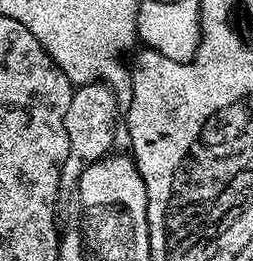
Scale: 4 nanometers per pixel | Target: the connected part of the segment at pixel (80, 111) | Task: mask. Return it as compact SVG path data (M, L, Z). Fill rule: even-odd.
M99 81L78 85L73 91L71 108L67 108L67 140L69 151L67 160L61 169L61 194L73 194L77 189L77 181L91 164L106 157L114 149L114 130L118 128L119 109L116 96L109 86Z

